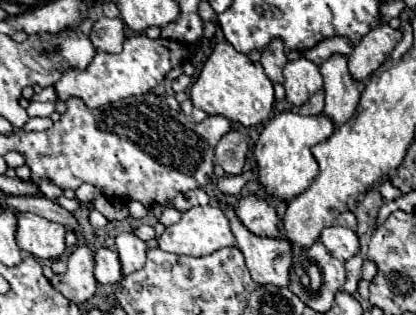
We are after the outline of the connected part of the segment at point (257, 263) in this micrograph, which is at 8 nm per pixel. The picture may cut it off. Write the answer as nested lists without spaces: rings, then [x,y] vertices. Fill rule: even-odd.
[[[221,201],[221,209],[231,223],[231,231],[237,239],[237,247],[245,255],[247,269],[259,285],[273,283],[277,287],[287,287],[289,267],[291,267],[291,245],[283,237],[255,237],[237,217],[231,203]]]

